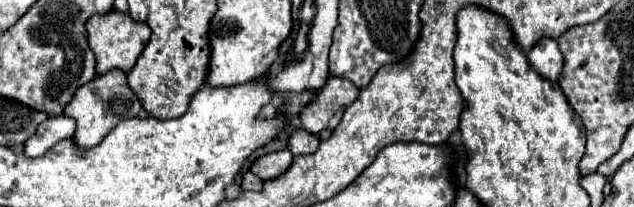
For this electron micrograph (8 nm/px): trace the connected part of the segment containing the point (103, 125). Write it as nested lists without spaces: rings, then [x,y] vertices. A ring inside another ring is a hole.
[[[110,71],[106,75],[94,77],[88,85],[82,85],[72,101],[64,107],[64,115],[72,117],[76,121],[76,133],[72,141],[80,149],[90,149],[98,145],[120,121],[132,119],[140,111],[140,101],[130,93],[128,83],[126,83],[126,73],[124,71]],[[110,107],[112,107],[112,117],[110,117]]]

